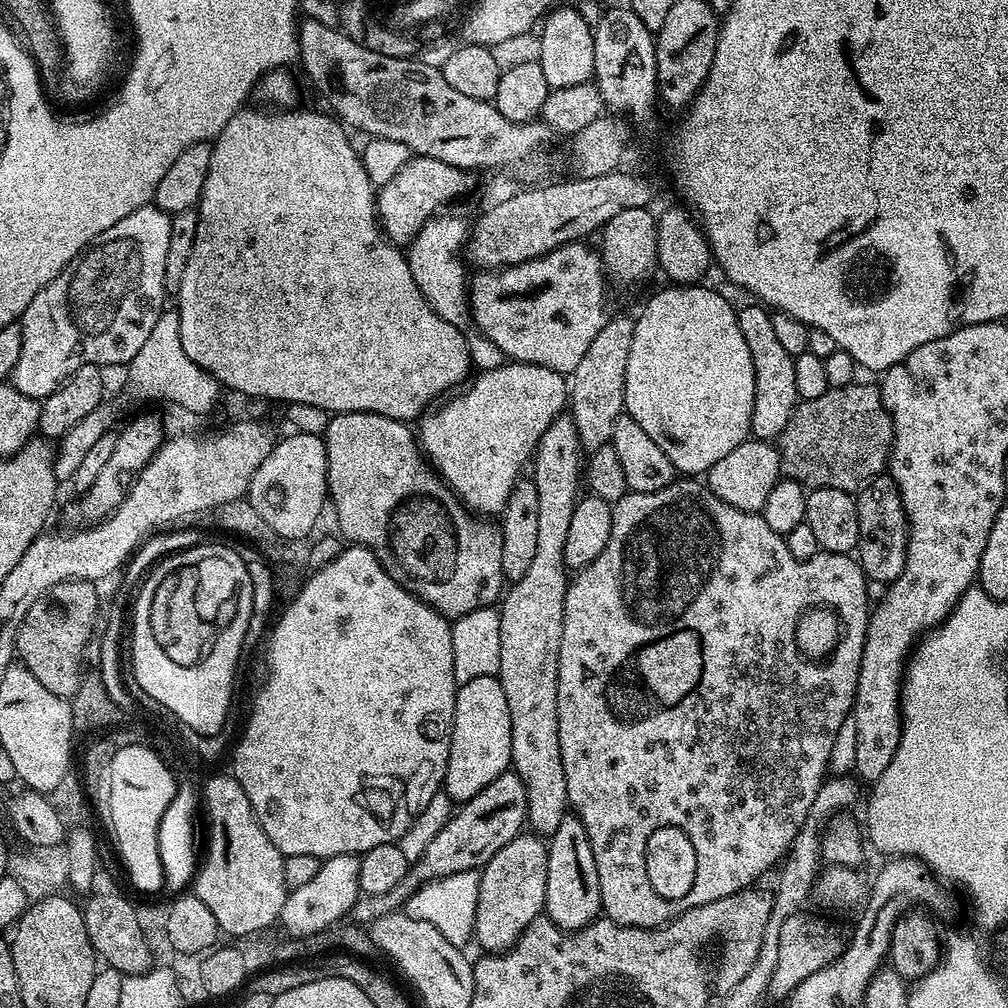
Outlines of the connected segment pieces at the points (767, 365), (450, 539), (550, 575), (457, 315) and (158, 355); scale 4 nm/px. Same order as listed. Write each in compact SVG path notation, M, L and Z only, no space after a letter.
M748 302L743 309L737 311L738 330L742 330L742 338L746 338L746 346L750 346L750 358L754 366L754 406L752 407L751 435L757 440L775 441L786 430L786 422L790 422L792 412L798 403L794 390L794 357L786 354L786 350L778 343L772 312L759 302Z
M338 412L331 417L328 429L322 432L324 445L326 446L326 462L328 463L328 491L330 493L330 504L336 507L336 524L339 535L345 541L361 548L370 549L378 558L378 562L406 590L410 590L422 602L426 602L434 610L438 610L442 615L449 618L457 618L469 612L495 605L501 599L502 593L506 588L504 571L502 570L502 534L500 533L499 523L493 522L488 518L477 518L468 508L465 507L463 500L440 479L422 455L417 437L414 435L407 423L403 420L386 418L382 414L373 412Z
M562 414L554 422L550 422L546 434L542 434L542 438L536 443L531 468L530 478L536 483L538 490L538 550L534 550L534 562L530 562L530 570L526 570L526 574L522 574L522 578L503 593L498 604L501 622L498 679L502 690L506 690L506 706L510 706L510 768L518 774L518 778L522 778L526 786L526 824L531 831L547 838L554 834L554 830L558 830L562 818L570 812L566 794L566 770L562 770L562 746L558 742L558 654L562 650L564 603L570 583L570 574L564 563L564 547L566 534L570 534L570 518L574 518L576 502L582 492L582 449L571 415Z
M437 214L428 221L412 243L407 245L406 255L410 274L414 274L414 282L418 282L418 290L422 290L422 298L430 302L430 310L438 314L438 318L446 318L446 322L457 326L467 325L470 320L470 309L468 306L468 289L470 287L469 277L464 277L464 264L459 256L465 251L470 240L470 224L460 216L444 216L448 214Z
M177 309L161 311L158 322L150 330L145 345L126 366L125 396L136 404L152 400L170 400L196 416L210 413L220 400L222 386L208 371L186 358L182 347L181 320Z

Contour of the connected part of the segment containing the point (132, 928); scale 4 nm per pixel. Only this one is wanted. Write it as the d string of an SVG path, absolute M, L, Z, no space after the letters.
M92 894L85 899L89 899L88 901L83 901L82 911L86 922L86 934L90 938L92 948L107 967L123 973L124 976L151 972L154 967L152 948L144 937L140 916L136 913L135 906L126 897L114 895Z

